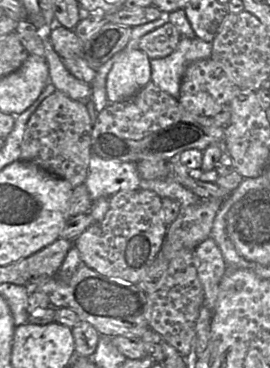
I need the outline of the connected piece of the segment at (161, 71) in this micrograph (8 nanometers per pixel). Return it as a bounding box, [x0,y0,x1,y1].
[150,37,212,100]

